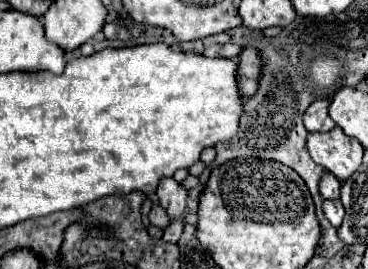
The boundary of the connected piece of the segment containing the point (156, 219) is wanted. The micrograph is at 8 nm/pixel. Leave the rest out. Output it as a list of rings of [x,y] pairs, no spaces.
[[[154,205],[154,207],[152,207],[148,219],[150,219],[152,225],[158,225],[158,227],[168,227],[168,221],[170,221],[168,215],[164,213],[164,209],[162,209],[160,205]]]

